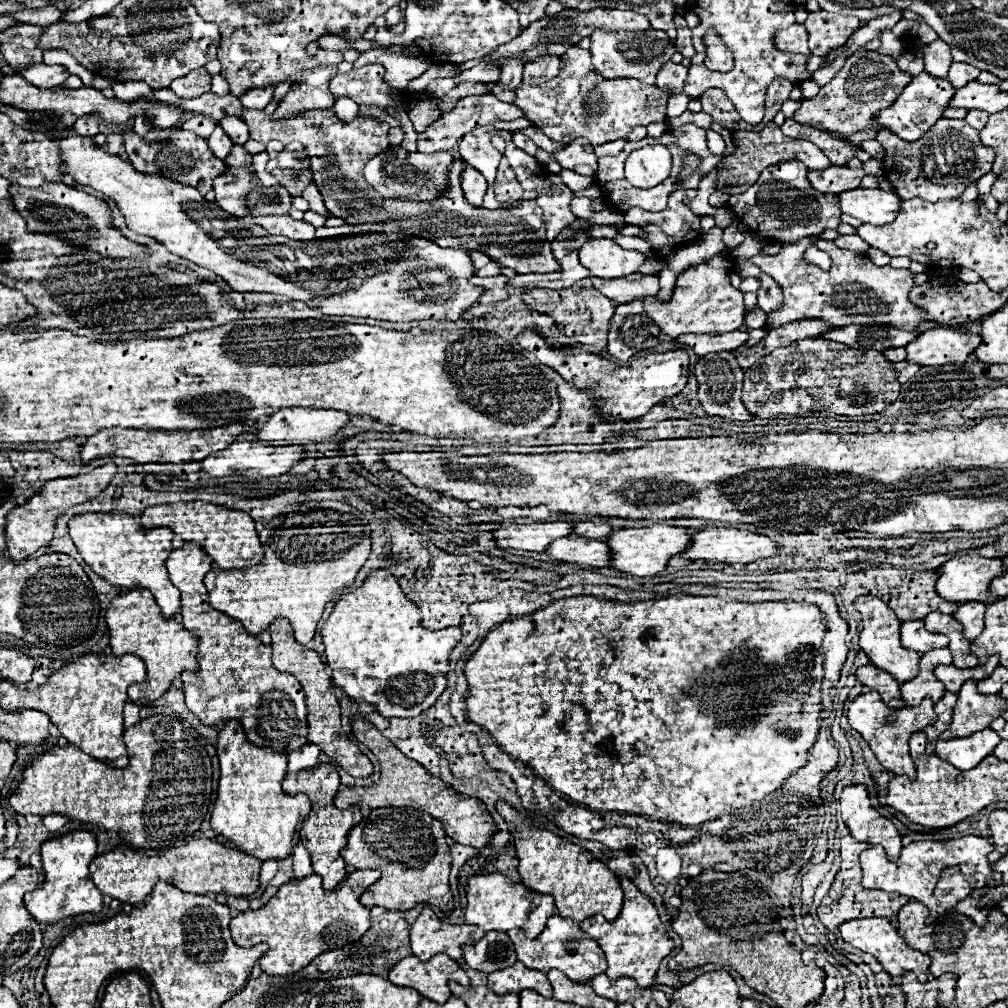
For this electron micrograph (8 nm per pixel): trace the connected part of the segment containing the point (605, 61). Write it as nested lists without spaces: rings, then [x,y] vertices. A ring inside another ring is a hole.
[[[596,29],[590,35],[592,47],[592,63],[596,73],[600,73],[606,79],[616,79],[616,77],[634,77],[642,83],[654,85],[658,69],[670,61],[670,57],[676,53],[674,43],[664,31],[648,29],[640,33],[628,33],[628,31],[616,31],[616,33],[606,33],[602,29]]]

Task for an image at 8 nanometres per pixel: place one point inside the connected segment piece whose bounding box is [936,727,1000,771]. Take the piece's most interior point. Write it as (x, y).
(964, 753)

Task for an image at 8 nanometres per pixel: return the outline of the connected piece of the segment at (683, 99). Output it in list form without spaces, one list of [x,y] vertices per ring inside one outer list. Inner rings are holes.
[[[686,93],[672,95],[672,97],[668,99],[668,119],[672,119],[672,117],[678,117],[680,113],[684,113],[684,111],[686,111],[686,105],[688,105],[688,101],[690,101],[690,97],[688,97]]]

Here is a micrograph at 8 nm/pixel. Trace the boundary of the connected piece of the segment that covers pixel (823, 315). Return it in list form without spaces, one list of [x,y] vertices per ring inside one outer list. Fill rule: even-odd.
[[[806,237],[806,239],[800,239],[796,243],[788,243],[788,245],[782,245],[782,251],[774,257],[762,257],[762,255],[756,255],[752,259],[754,265],[758,265],[766,275],[770,275],[784,291],[784,305],[782,309],[774,311],[768,315],[768,323],[772,327],[778,327],[778,325],[784,325],[784,323],[790,323],[790,321],[798,321],[798,319],[820,319],[824,321],[826,325],[832,325],[832,327],[844,327],[844,325],[892,325],[896,329],[904,329],[904,331],[912,331],[912,329],[918,329],[920,325],[926,323],[926,311],[916,307],[910,299],[908,299],[908,293],[910,293],[910,271],[908,269],[894,269],[890,265],[884,265],[884,267],[878,267],[874,265],[868,255],[860,255],[860,253],[854,253],[854,251],[846,251],[846,249],[838,249],[838,245],[834,241],[826,241],[826,239],[814,239],[814,237]],[[810,245],[816,245],[818,249],[826,251],[832,259],[832,267],[828,271],[822,271],[820,267],[816,265],[808,265],[802,257],[802,253],[810,247]]]

